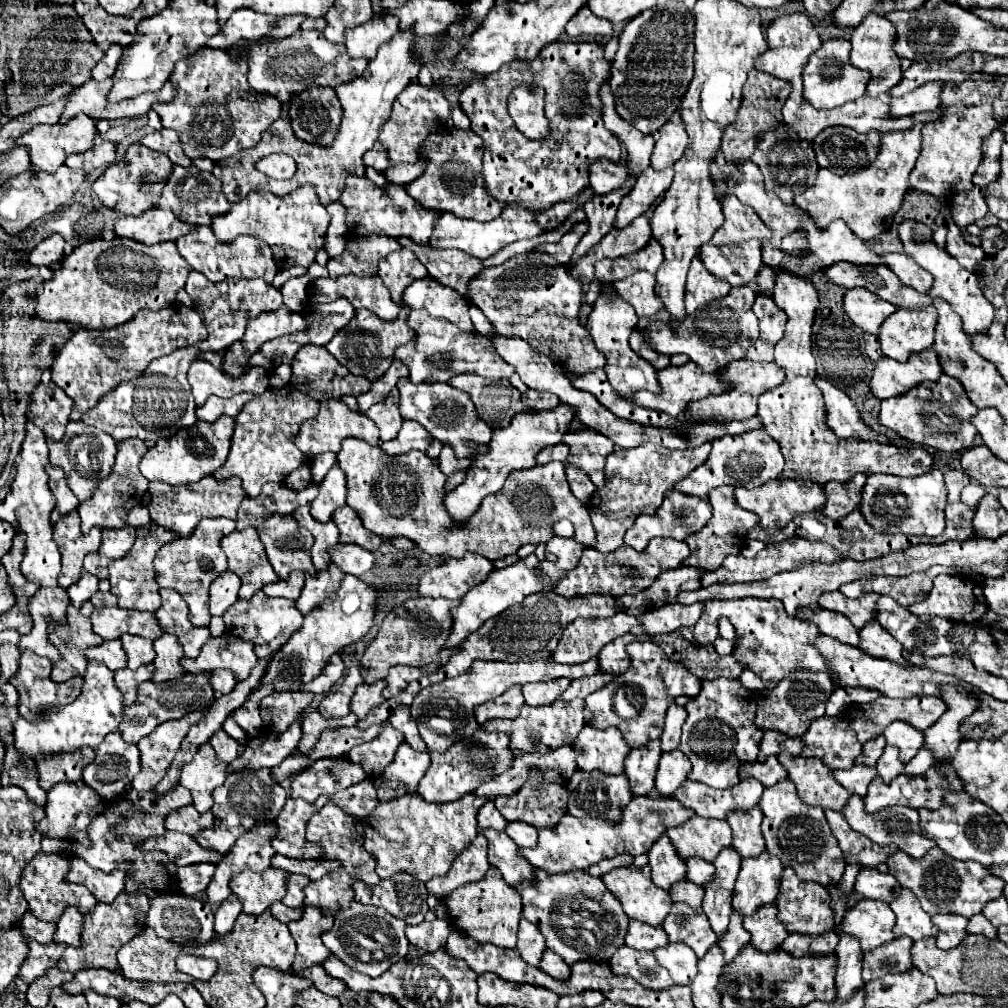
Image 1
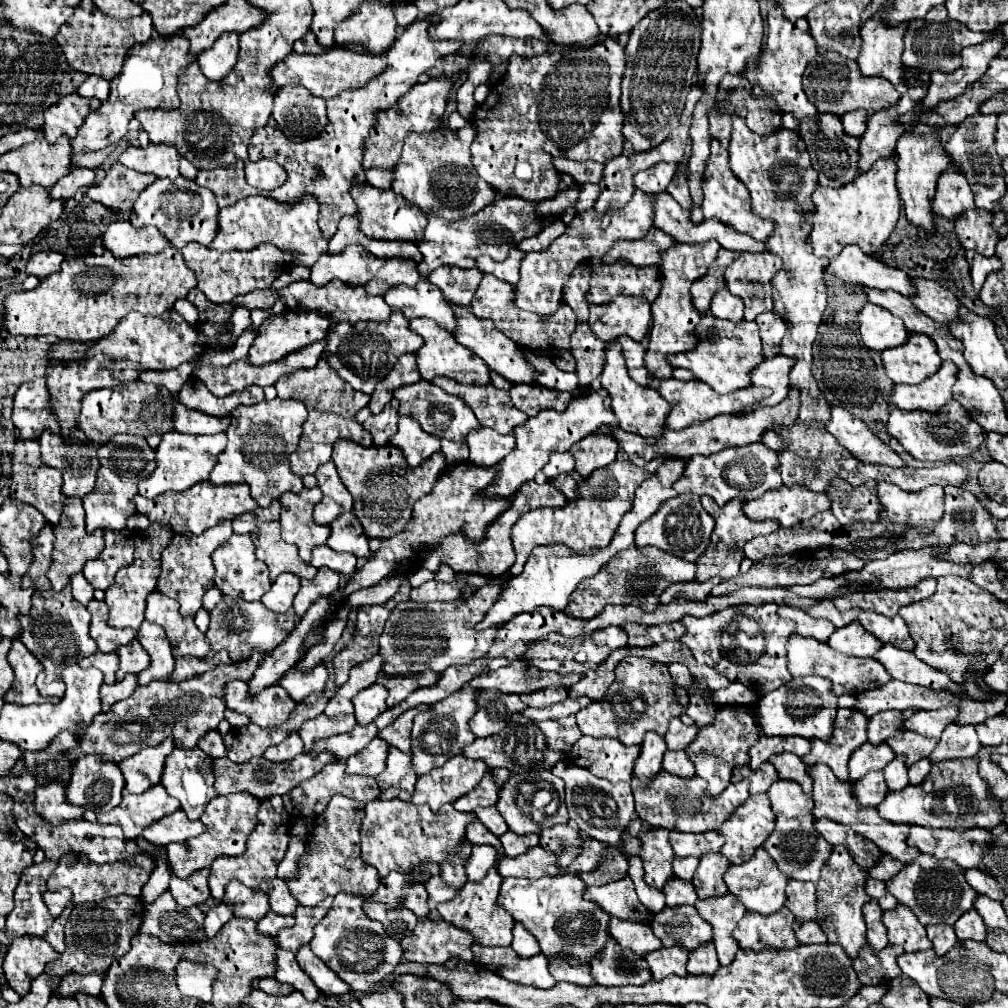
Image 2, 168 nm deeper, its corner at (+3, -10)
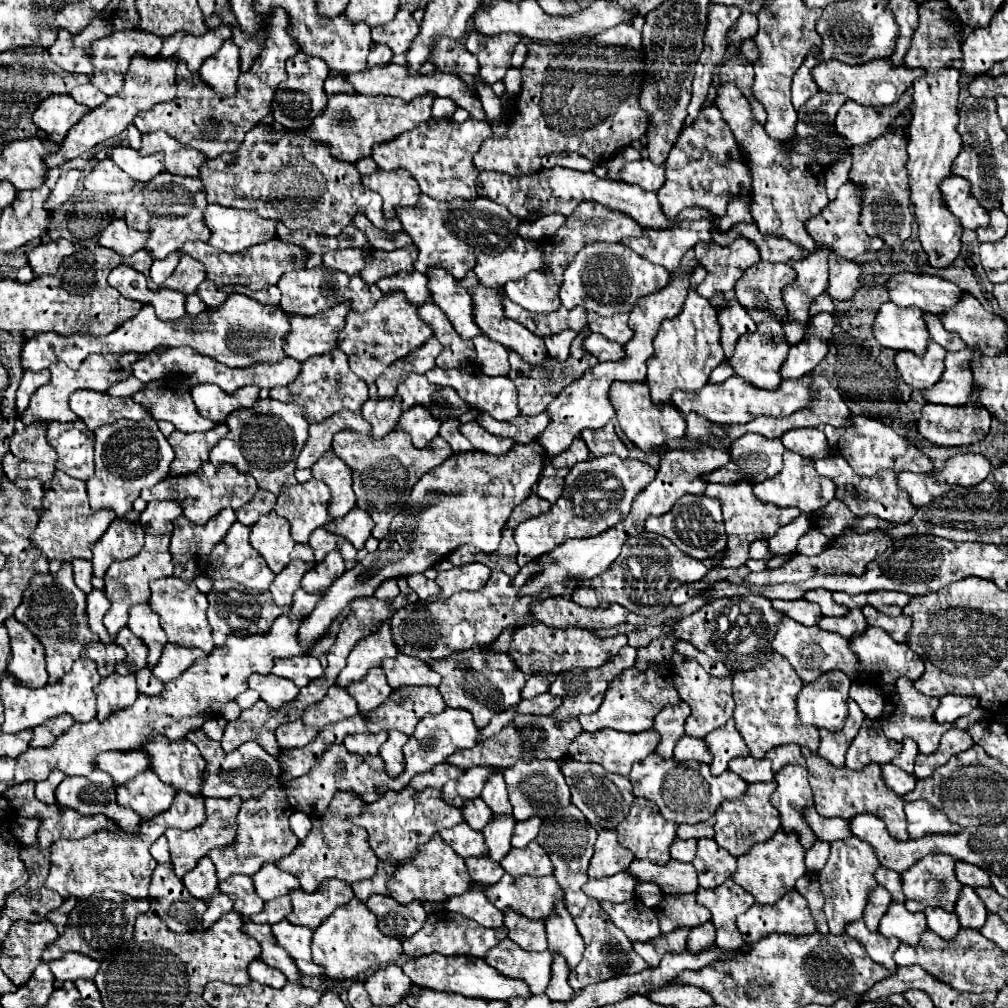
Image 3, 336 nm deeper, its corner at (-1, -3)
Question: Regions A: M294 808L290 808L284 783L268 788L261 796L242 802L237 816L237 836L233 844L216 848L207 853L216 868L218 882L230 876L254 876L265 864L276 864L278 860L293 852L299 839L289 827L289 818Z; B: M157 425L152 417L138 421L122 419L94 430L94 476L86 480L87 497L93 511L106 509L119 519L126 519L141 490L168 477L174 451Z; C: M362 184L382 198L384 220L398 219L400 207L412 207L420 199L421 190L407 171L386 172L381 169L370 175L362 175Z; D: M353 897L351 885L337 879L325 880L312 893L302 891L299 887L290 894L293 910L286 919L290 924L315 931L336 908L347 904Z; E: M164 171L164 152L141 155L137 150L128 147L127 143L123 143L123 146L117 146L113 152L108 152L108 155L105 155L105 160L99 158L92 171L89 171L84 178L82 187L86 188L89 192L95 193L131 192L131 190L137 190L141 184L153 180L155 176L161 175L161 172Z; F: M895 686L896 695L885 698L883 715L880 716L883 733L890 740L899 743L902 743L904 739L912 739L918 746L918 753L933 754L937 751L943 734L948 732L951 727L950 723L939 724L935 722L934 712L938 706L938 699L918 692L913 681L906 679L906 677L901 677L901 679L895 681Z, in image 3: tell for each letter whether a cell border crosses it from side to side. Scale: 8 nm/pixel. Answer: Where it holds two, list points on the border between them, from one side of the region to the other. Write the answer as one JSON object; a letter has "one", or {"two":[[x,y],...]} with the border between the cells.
{"A":"one","B":"one","C":"one","D":"one","E":{"two":[[107,155],[128,175],[141,183]]},"F":"one"}

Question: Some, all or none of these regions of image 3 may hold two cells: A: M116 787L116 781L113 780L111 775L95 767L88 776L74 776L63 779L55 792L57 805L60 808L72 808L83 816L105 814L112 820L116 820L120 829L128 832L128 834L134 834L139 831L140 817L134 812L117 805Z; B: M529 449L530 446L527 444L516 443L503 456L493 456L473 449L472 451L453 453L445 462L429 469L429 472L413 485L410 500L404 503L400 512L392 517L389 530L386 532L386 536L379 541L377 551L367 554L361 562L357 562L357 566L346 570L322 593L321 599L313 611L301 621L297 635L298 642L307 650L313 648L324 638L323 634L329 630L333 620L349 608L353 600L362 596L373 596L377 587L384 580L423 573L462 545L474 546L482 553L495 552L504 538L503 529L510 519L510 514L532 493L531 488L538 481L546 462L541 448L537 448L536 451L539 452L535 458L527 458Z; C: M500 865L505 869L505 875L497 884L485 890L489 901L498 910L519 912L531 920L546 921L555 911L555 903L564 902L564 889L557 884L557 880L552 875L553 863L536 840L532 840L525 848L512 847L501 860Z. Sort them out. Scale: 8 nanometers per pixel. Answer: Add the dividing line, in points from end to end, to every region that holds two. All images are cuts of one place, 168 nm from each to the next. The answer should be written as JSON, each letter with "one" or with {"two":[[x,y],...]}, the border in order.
{"A":"one","B":"one","C":{"two":[[505,873],[510,873],[514,876],[552,875]]}}

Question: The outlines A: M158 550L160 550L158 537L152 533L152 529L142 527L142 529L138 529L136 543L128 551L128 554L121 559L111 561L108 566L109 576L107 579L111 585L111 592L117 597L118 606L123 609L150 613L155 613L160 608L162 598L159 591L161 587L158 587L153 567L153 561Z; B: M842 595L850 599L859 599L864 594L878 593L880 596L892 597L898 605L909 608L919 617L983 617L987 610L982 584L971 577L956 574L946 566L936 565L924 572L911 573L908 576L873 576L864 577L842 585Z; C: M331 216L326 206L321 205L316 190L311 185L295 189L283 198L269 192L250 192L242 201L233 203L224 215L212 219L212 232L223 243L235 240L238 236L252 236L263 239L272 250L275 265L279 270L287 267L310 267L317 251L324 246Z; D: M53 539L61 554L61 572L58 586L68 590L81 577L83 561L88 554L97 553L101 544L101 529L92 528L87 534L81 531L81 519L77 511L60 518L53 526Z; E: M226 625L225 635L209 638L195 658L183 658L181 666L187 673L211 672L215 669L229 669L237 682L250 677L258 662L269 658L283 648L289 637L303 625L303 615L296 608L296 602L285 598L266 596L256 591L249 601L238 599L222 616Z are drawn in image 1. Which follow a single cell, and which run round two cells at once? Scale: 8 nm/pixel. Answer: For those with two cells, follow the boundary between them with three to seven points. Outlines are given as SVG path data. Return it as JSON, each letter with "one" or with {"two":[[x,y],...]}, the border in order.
{"A":"one","B":{"two":[[957,574],[938,574],[934,578],[927,596],[922,601],[912,604],[909,608]]},"C":"one","D":"one","E":{"two":[[225,632],[248,640],[252,644],[255,654],[260,659]]}}

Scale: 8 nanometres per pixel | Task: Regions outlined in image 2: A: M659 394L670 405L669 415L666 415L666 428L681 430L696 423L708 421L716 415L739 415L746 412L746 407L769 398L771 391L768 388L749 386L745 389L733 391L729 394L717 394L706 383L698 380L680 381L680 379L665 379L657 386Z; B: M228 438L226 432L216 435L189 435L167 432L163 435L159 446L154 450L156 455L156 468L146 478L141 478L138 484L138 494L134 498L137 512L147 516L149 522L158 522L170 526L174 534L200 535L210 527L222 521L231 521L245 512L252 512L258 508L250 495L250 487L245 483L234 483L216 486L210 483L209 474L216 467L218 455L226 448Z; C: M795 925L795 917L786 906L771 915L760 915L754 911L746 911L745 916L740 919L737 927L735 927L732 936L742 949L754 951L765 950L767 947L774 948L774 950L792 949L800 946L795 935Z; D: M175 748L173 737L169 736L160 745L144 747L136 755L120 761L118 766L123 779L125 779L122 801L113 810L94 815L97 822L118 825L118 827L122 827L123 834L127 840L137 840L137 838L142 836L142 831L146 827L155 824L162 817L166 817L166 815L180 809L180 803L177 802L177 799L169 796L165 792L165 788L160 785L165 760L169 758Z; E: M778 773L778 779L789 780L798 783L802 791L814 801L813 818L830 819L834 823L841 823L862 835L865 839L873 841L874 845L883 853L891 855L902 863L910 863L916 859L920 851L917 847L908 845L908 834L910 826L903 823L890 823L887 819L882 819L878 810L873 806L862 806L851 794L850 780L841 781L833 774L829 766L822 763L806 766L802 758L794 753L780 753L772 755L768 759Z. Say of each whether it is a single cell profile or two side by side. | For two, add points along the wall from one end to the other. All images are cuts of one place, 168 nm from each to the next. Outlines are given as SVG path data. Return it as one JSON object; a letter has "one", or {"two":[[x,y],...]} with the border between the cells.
{"A":"one","B":{"two":[[208,480],[198,482],[185,490],[165,490],[152,498],[138,494]]},"C":"one","D":{"two":[[159,784],[157,783],[138,794],[125,790]]},"E":{"two":[[808,766],[807,773],[812,779],[812,796]]}}

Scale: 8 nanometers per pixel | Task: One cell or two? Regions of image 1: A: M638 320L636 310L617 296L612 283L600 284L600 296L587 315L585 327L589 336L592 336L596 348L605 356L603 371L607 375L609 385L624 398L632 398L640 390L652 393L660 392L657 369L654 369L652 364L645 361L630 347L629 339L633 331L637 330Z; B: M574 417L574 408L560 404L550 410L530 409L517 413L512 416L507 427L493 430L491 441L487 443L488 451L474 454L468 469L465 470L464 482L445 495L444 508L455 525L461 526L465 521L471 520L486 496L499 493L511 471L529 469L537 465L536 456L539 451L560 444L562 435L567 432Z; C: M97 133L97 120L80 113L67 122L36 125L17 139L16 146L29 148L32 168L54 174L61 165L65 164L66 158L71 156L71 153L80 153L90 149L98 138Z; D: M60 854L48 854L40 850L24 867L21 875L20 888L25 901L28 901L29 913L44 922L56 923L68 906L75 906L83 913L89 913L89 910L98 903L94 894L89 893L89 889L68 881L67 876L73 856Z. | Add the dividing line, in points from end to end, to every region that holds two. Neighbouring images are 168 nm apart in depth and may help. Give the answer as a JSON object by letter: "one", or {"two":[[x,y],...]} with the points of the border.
{"A":"one","B":"one","C":"one","D":"one"}

